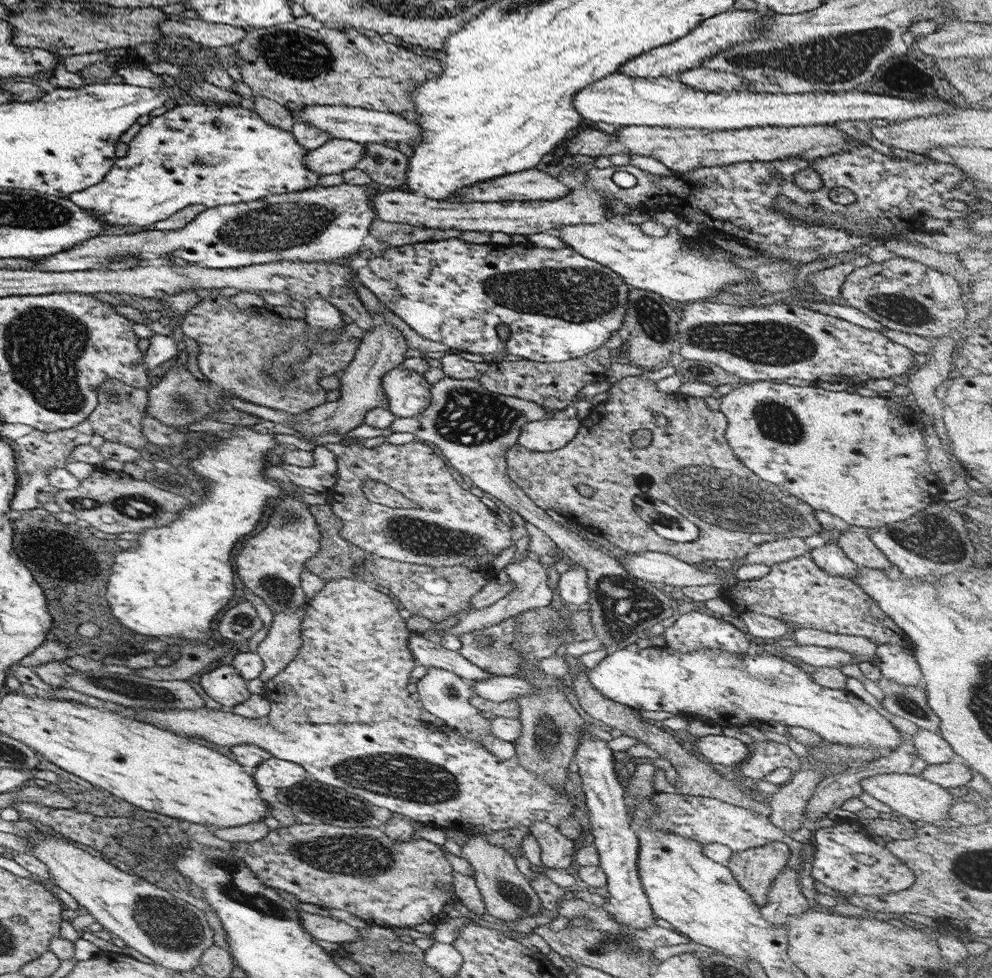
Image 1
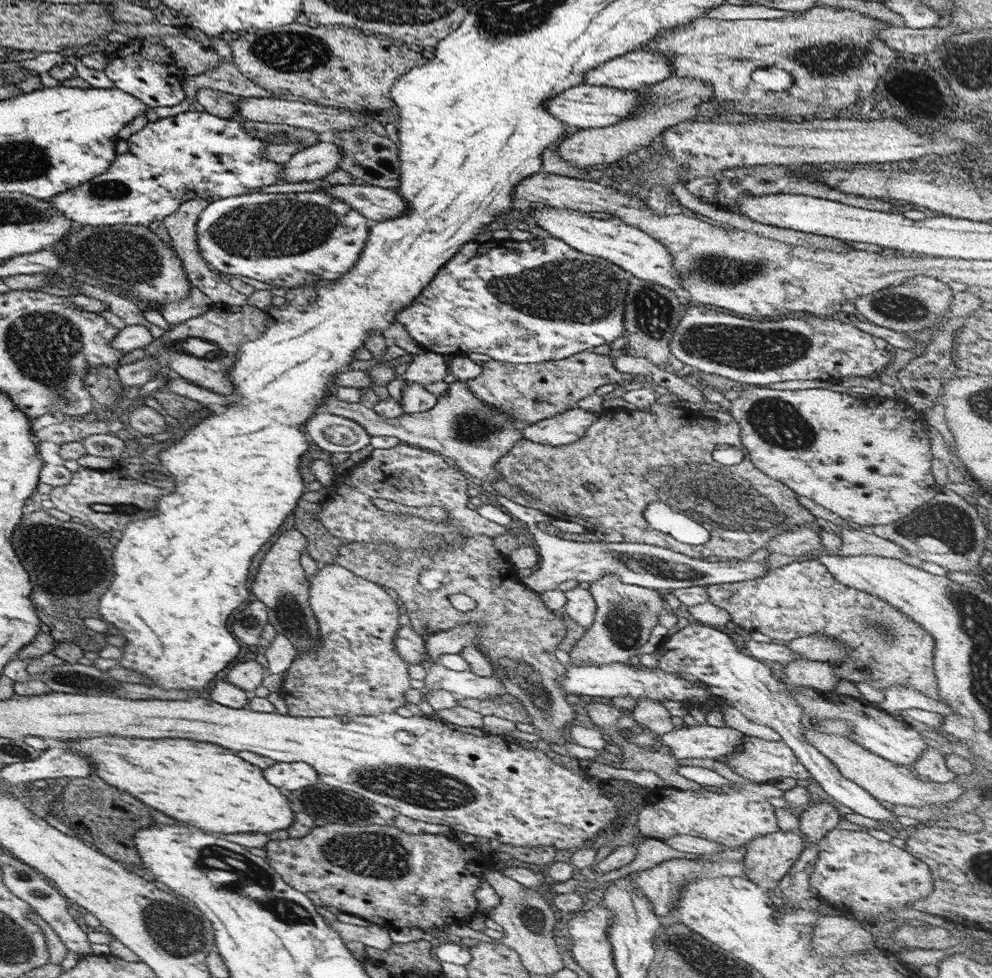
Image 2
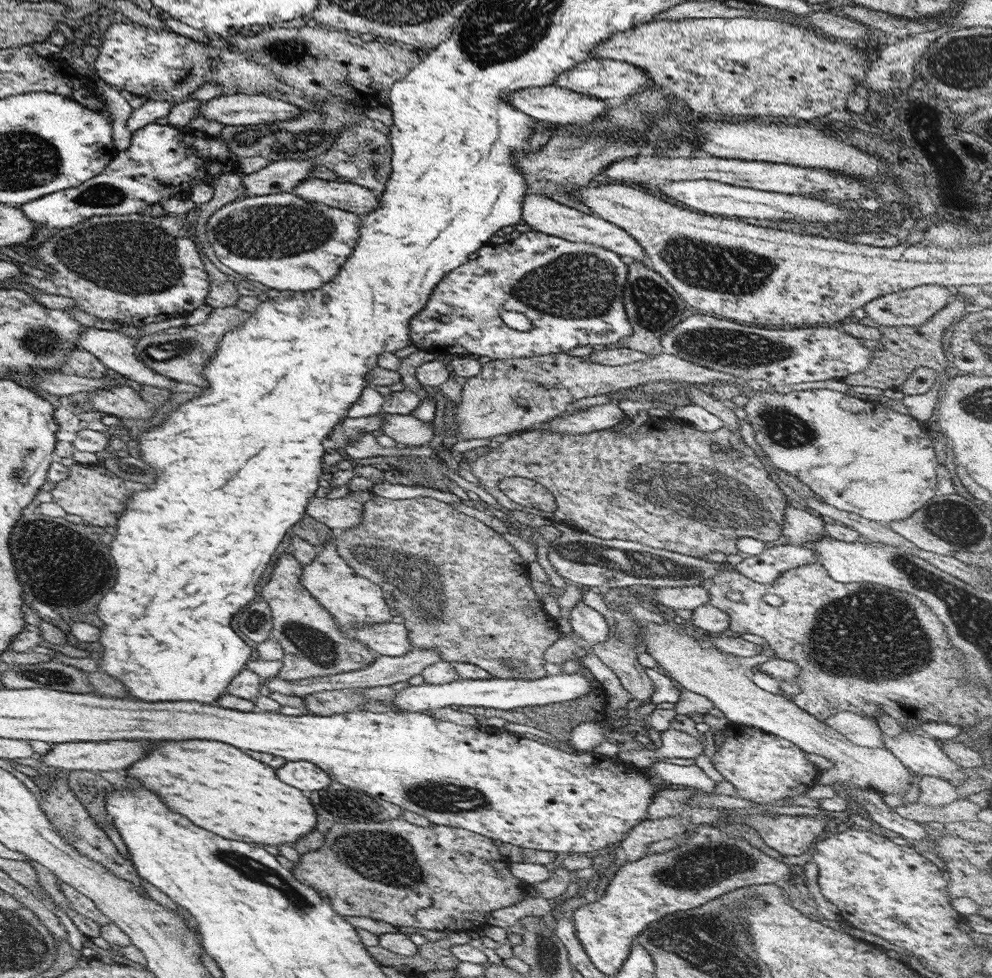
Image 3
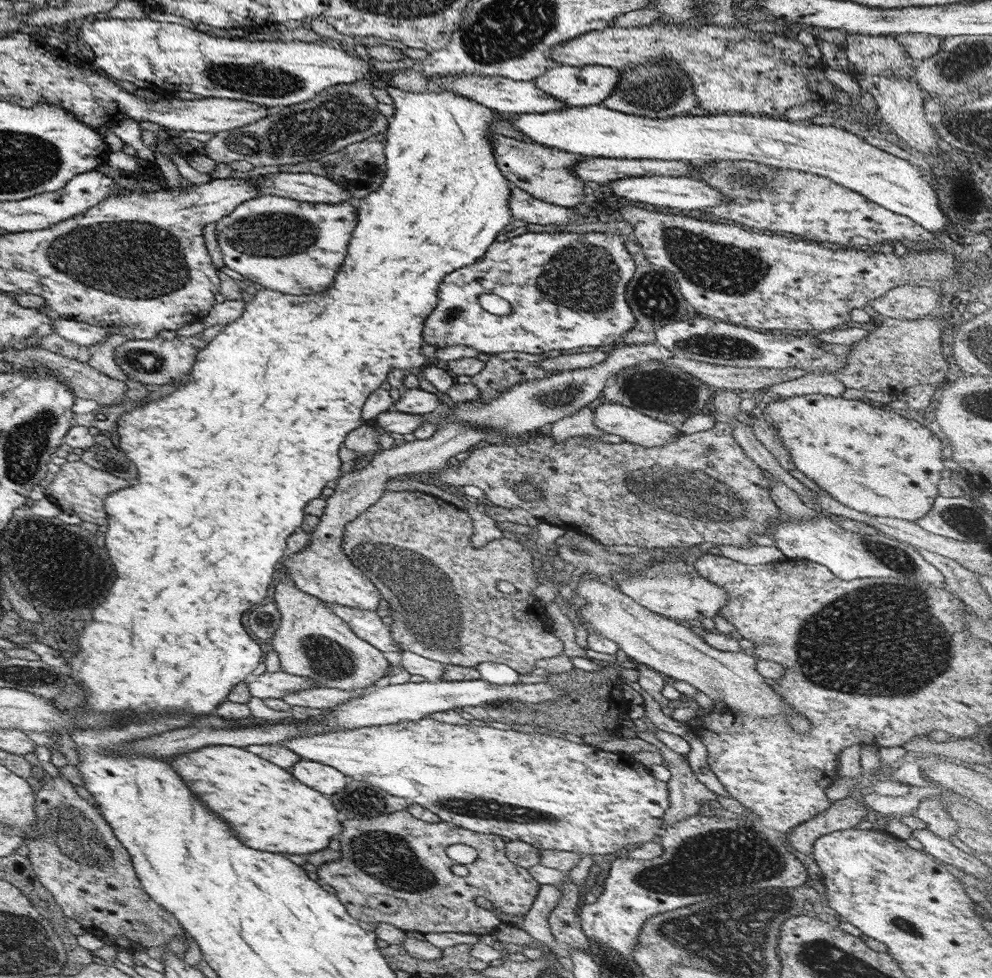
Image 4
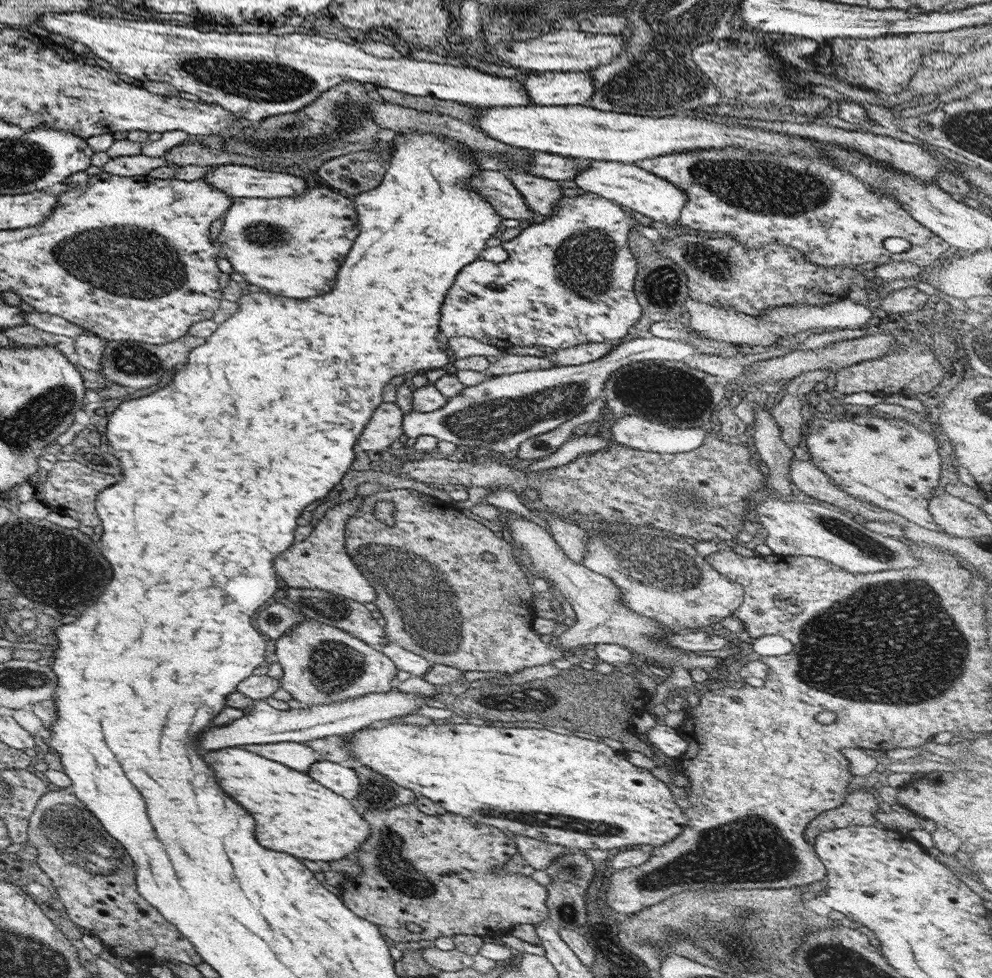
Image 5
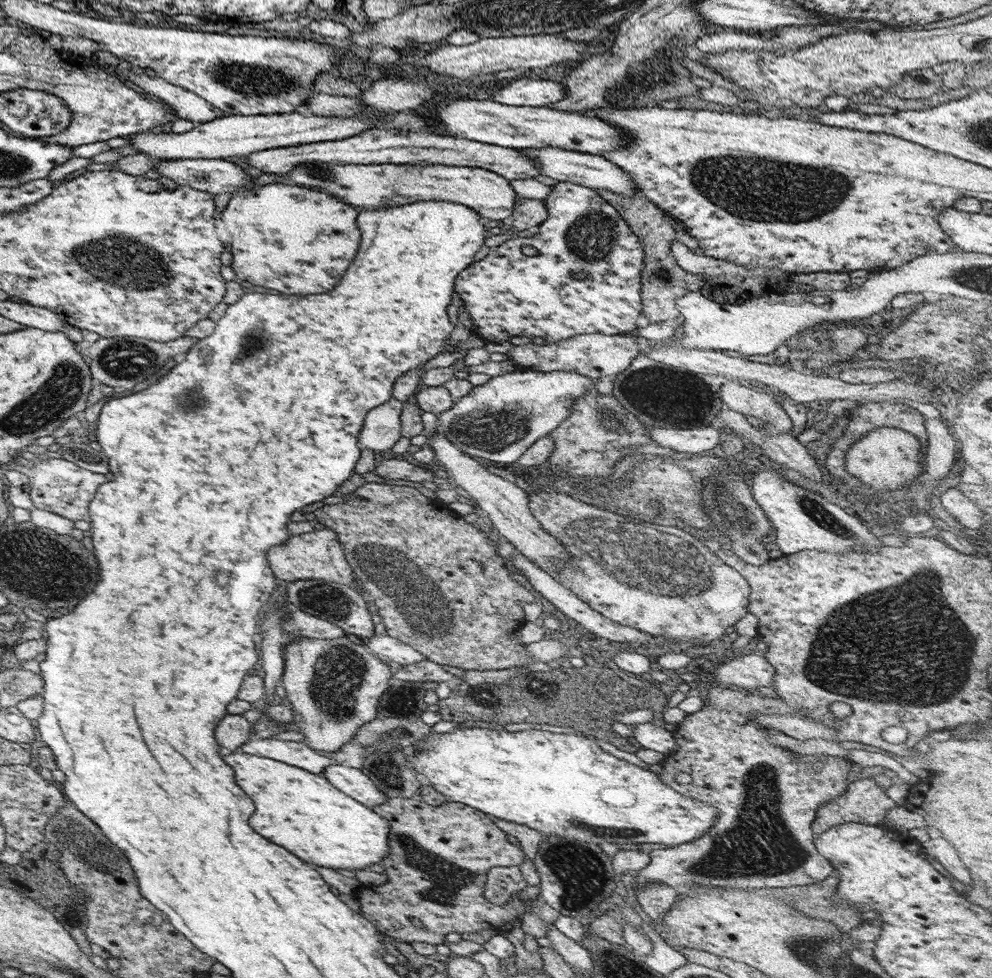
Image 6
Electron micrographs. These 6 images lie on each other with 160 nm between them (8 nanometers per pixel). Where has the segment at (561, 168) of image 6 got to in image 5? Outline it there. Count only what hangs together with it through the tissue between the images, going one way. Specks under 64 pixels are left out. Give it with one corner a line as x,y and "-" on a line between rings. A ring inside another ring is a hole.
589,159
588,165
572,180
577,188
601,196
615,205
625,206
653,221
664,223
667,228
677,228
679,211
685,205
686,194
672,182
631,164

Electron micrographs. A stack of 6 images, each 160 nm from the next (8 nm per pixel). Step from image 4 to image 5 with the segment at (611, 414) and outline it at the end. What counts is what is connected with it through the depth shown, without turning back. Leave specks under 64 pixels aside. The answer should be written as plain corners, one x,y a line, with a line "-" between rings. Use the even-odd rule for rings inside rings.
625,414
610,429
613,441
624,447
657,454
684,453
701,446
706,428
669,428

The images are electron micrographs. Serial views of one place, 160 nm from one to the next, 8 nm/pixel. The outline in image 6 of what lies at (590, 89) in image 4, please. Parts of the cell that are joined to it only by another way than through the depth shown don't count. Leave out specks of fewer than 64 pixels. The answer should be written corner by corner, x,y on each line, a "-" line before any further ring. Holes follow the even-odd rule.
524,76
496,91
490,94
489,100
509,106
543,107
566,95
565,85
549,79
531,80

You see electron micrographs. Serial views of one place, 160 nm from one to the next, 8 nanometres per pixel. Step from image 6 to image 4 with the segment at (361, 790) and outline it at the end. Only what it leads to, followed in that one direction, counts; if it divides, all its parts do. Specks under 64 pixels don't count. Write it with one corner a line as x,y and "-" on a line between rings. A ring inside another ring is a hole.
299,759
299,762
291,766
288,771
301,784
305,784
305,786
327,796
343,790
347,784
347,777
344,774
332,766
311,760

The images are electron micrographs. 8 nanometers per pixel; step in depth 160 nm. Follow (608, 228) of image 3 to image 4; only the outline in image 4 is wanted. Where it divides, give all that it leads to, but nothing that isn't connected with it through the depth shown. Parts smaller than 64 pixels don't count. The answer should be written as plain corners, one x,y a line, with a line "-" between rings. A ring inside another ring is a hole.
512,185
509,187
508,209
513,219
522,220
526,224
554,224
564,227
579,222
579,216
568,208
535,199

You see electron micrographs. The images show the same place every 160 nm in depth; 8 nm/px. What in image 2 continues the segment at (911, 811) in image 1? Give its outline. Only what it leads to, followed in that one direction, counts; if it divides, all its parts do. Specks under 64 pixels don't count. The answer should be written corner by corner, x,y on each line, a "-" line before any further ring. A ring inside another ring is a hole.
800,724
805,740
812,744
816,751
819,751
826,759
829,759
836,769
851,782
860,786
865,792
872,795
873,798
883,802
889,802
889,804
903,805
903,806
929,806
930,804
940,805
941,802
949,802
950,800
956,800
962,797
966,792
959,787
953,781
947,781
944,783
920,781
917,779
916,774
911,768
903,765
897,765
889,760
885,760
868,750
865,750
862,746
859,746
856,742
849,740
847,736
839,736
833,734
819,733
818,731
811,731
811,729
805,729

